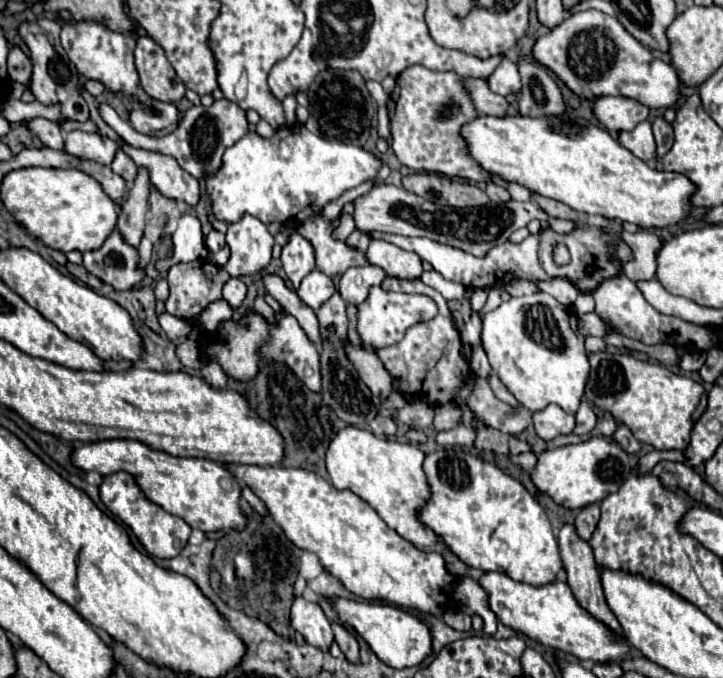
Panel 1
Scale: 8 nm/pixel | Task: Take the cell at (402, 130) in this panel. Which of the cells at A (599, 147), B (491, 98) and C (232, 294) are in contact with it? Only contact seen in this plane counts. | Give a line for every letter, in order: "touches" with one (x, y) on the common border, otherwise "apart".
A: touches (469, 149)
B: touches (471, 97)
C: apart

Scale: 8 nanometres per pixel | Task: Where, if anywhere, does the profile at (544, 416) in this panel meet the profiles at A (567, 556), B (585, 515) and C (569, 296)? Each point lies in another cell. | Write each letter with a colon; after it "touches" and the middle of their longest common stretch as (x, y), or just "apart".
A: apart
B: apart
C: apart

